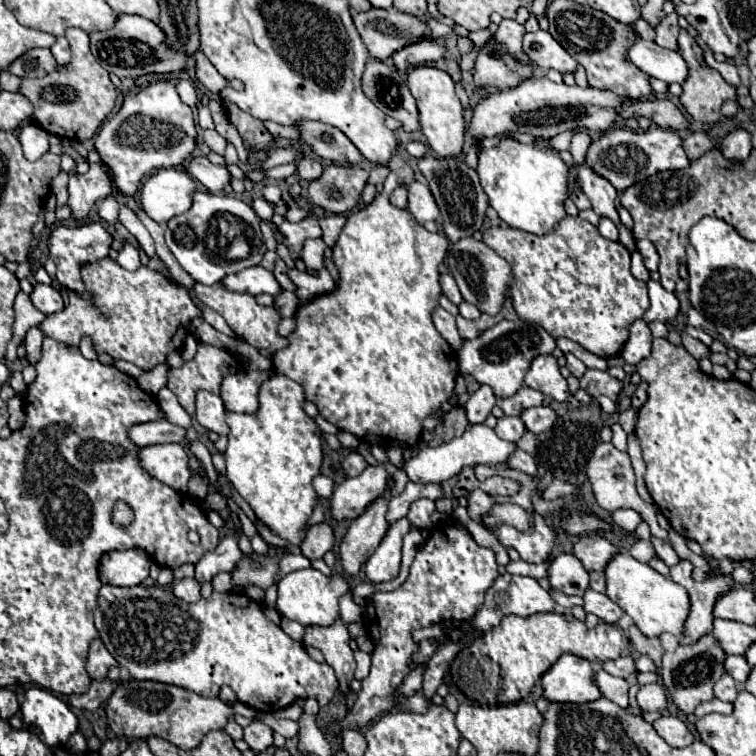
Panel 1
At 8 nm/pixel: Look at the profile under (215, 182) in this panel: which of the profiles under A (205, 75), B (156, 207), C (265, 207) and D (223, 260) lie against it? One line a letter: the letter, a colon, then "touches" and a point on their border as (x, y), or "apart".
A: apart
B: touches (191, 177)
C: apart
D: touches (211, 192)

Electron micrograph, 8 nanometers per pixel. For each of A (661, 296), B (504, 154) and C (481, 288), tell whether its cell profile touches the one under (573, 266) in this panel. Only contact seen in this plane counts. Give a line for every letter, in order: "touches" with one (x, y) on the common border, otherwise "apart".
A: touches (649, 299)
B: touches (532, 232)
C: touches (505, 260)

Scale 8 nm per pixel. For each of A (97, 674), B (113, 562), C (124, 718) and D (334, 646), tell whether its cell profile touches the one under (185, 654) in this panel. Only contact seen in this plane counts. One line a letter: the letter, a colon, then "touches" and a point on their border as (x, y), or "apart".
A: touches (108, 650)
B: touches (123, 586)
C: touches (174, 685)
D: touches (334, 672)

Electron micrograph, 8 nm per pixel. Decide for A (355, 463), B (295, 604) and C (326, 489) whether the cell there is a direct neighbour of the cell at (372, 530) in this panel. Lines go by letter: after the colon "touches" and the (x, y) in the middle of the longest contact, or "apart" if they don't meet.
A: apart
B: touches (344, 575)
C: apart

